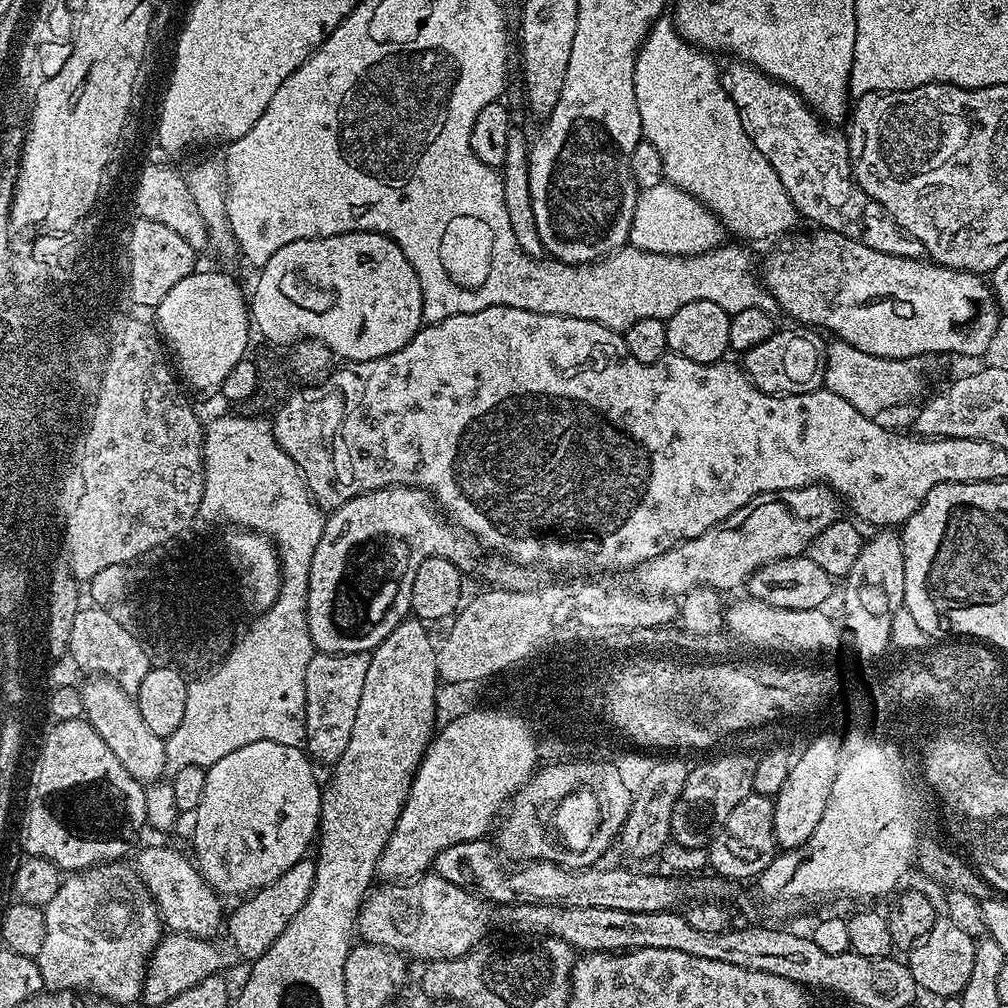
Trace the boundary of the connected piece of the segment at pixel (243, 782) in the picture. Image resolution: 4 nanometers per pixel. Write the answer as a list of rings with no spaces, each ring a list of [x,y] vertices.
[[[263,740],[262,742],[250,742],[230,754],[226,754],[226,758],[218,758],[218,762],[214,762],[207,768],[206,787],[202,789],[202,802],[197,806],[194,813],[196,825],[192,828],[192,848],[196,851],[194,863],[199,868],[202,878],[221,897],[236,896],[235,898],[240,898],[245,894],[259,892],[261,888],[265,888],[267,884],[274,883],[279,876],[286,874],[286,870],[290,870],[290,866],[294,866],[299,860],[305,859],[309,855],[308,847],[311,844],[313,847],[314,841],[318,836],[320,793],[322,791],[321,781],[316,781],[316,776],[312,773],[312,766],[314,766],[313,761],[303,747],[282,746],[282,742]]]

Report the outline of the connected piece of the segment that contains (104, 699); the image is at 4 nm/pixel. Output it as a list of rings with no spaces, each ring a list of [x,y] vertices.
[[[93,675],[82,684],[80,693],[84,699],[84,716],[100,734],[106,746],[114,750],[114,758],[122,762],[126,772],[143,784],[155,783],[165,775],[165,739],[151,731],[143,721],[142,712],[138,709],[135,697],[122,690],[118,682],[106,676]]]

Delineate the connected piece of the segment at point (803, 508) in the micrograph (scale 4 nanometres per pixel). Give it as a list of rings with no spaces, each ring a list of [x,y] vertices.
[[[811,484],[805,488],[794,490],[778,490],[756,496],[746,506],[742,506],[734,514],[730,514],[722,522],[710,526],[700,536],[689,540],[681,540],[670,550],[658,554],[658,558],[650,558],[635,568],[635,587],[647,593],[669,598],[681,598],[693,590],[707,586],[712,590],[724,588],[743,589],[749,578],[762,566],[773,564],[775,560],[791,560],[800,558],[811,549],[812,541],[816,540],[826,526],[838,519],[836,512],[838,497],[831,488],[822,484]]]

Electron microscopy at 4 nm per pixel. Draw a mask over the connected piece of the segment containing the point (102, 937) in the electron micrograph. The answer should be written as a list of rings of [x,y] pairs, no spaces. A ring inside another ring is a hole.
[[[119,858],[65,875],[54,898],[43,905],[46,939],[34,959],[47,989],[89,988],[120,1006],[141,999],[144,969],[160,941],[162,921],[139,871],[124,862]]]

